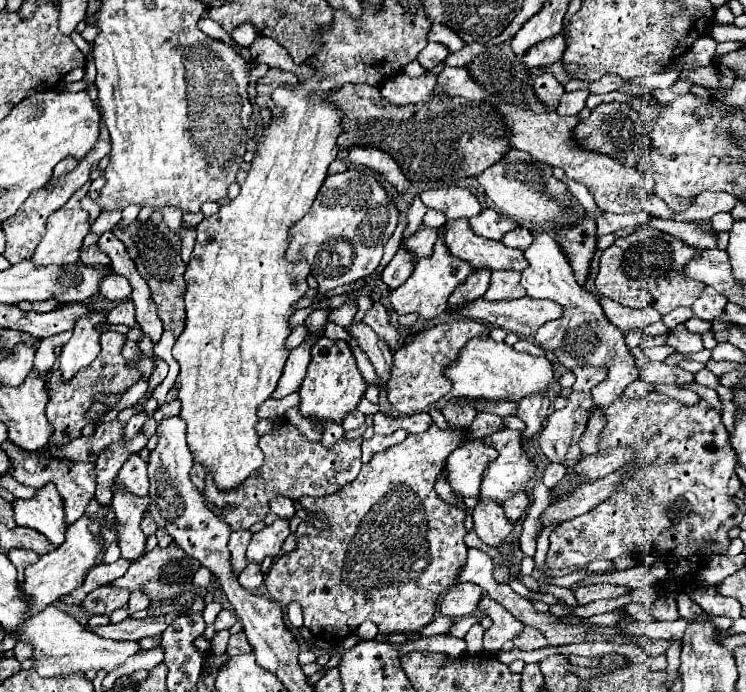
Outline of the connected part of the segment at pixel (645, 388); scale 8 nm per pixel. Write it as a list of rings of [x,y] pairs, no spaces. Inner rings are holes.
[[[637,379],[627,386],[619,399],[622,397],[628,397],[627,399],[645,399],[645,397],[653,391],[654,384]]]

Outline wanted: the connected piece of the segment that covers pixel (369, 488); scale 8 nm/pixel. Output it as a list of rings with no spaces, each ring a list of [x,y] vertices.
[[[435,423],[429,425],[429,429],[425,433],[419,433],[419,435],[413,435],[409,433],[407,439],[399,445],[393,445],[389,447],[387,451],[379,453],[373,457],[373,461],[369,461],[367,465],[361,467],[361,473],[357,475],[357,479],[349,485],[345,485],[343,489],[339,489],[337,493],[333,495],[327,495],[327,497],[319,497],[319,499],[312,499],[309,496],[301,497],[298,501],[301,503],[301,507],[309,509],[309,511],[323,511],[325,517],[323,521],[327,521],[331,525],[329,531],[319,531],[315,527],[309,527],[305,523],[301,523],[299,531],[295,531],[297,535],[297,549],[291,551],[291,553],[283,553],[269,569],[267,573],[267,579],[265,579],[265,587],[267,587],[267,593],[269,597],[275,601],[275,603],[281,603],[281,605],[289,605],[291,601],[297,601],[301,607],[303,607],[303,619],[305,619],[305,627],[313,633],[315,639],[321,639],[321,641],[341,641],[345,639],[347,635],[353,635],[357,631],[357,627],[369,619],[373,621],[377,627],[379,627],[379,633],[387,635],[387,633],[415,633],[419,631],[421,627],[429,625],[433,621],[433,615],[437,611],[437,601],[441,597],[443,591],[447,591],[455,581],[457,581],[457,573],[461,571],[461,565],[465,563],[465,557],[467,557],[467,545],[463,543],[463,537],[467,533],[463,521],[465,521],[465,505],[463,505],[463,499],[461,495],[457,495],[457,503],[449,503],[449,501],[443,501],[437,491],[435,491],[435,481],[445,473],[447,469],[447,457],[451,451],[455,451],[461,443],[465,441],[465,435],[461,429],[457,427],[451,427],[449,429],[439,429]]]

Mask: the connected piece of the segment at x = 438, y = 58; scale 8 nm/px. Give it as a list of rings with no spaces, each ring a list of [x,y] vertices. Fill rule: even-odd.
[[[427,43],[427,47],[419,53],[417,61],[423,65],[423,69],[433,69],[435,65],[439,65],[441,61],[445,61],[445,57],[449,55],[449,49],[445,49],[445,45],[441,43]]]

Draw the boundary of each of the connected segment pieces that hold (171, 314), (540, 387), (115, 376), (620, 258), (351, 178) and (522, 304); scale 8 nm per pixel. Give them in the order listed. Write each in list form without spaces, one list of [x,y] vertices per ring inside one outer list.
[[[135,219],[129,227],[117,225],[113,229],[113,233],[125,245],[125,249],[127,249],[129,257],[133,259],[141,277],[145,277],[145,281],[149,283],[151,299],[157,305],[157,313],[163,321],[163,327],[173,329],[173,333],[179,335],[185,327],[185,305],[183,305],[185,263],[181,259],[181,237],[175,231],[171,231],[165,223],[153,225],[151,219],[147,219],[147,221]]]
[[[489,335],[473,337],[459,351],[459,357],[445,369],[445,377],[451,381],[451,393],[445,401],[465,399],[489,399],[489,401],[515,401],[519,403],[529,393],[547,393],[553,371],[547,357],[533,357],[529,353],[517,353],[507,343],[495,343]]]
[[[105,331],[101,335],[101,353],[99,357],[81,373],[77,373],[69,381],[61,381],[61,371],[49,371],[45,375],[47,379],[47,393],[49,393],[49,403],[47,403],[47,417],[49,423],[53,425],[53,437],[49,439],[49,445],[45,449],[51,449],[51,445],[63,445],[65,441],[73,441],[81,437],[81,429],[89,423],[85,419],[85,411],[89,411],[89,405],[93,405],[93,397],[97,393],[105,393],[109,397],[109,405],[117,405],[121,393],[125,393],[133,383],[141,379],[141,373],[137,373],[133,367],[127,365],[127,361],[121,355],[121,347],[125,343],[125,335],[117,331]]]
[[[647,227],[629,237],[615,239],[615,243],[607,251],[603,251],[595,287],[603,297],[609,297],[611,301],[617,301],[629,309],[655,307],[661,315],[665,315],[677,307],[691,307],[693,301],[701,297],[705,285],[701,285],[701,281],[687,279],[685,275],[681,275],[681,271],[685,263],[697,253],[699,249],[687,247],[683,241]]]
[[[351,167],[343,173],[327,175],[309,213],[297,221],[297,225],[293,225],[285,255],[289,261],[305,259],[311,265],[311,275],[319,283],[319,298],[291,316],[291,330],[304,323],[314,311],[315,305],[322,299],[323,291],[365,279],[375,271],[383,257],[383,247],[397,227],[397,217],[399,211],[375,171]]]
[[[481,297],[459,310],[447,308],[447,311],[469,319],[483,321],[495,327],[501,327],[505,331],[523,335],[525,339],[531,339],[543,323],[553,321],[561,315],[561,305],[557,305],[555,301],[531,299],[531,297],[497,302],[489,302]]]

